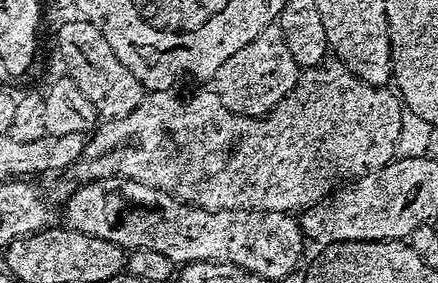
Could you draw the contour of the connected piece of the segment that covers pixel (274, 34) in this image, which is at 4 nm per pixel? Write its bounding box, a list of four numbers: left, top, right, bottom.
[212,23,300,116]

